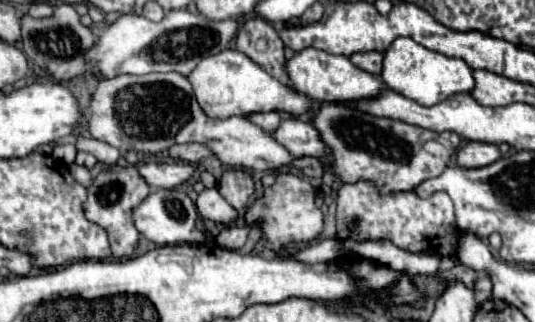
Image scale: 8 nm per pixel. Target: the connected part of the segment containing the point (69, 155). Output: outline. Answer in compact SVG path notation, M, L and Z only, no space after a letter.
M55 145L51 155L53 155L55 159L59 159L59 161L63 161L63 163L71 165L71 163L75 161L75 153L77 153L75 145Z

